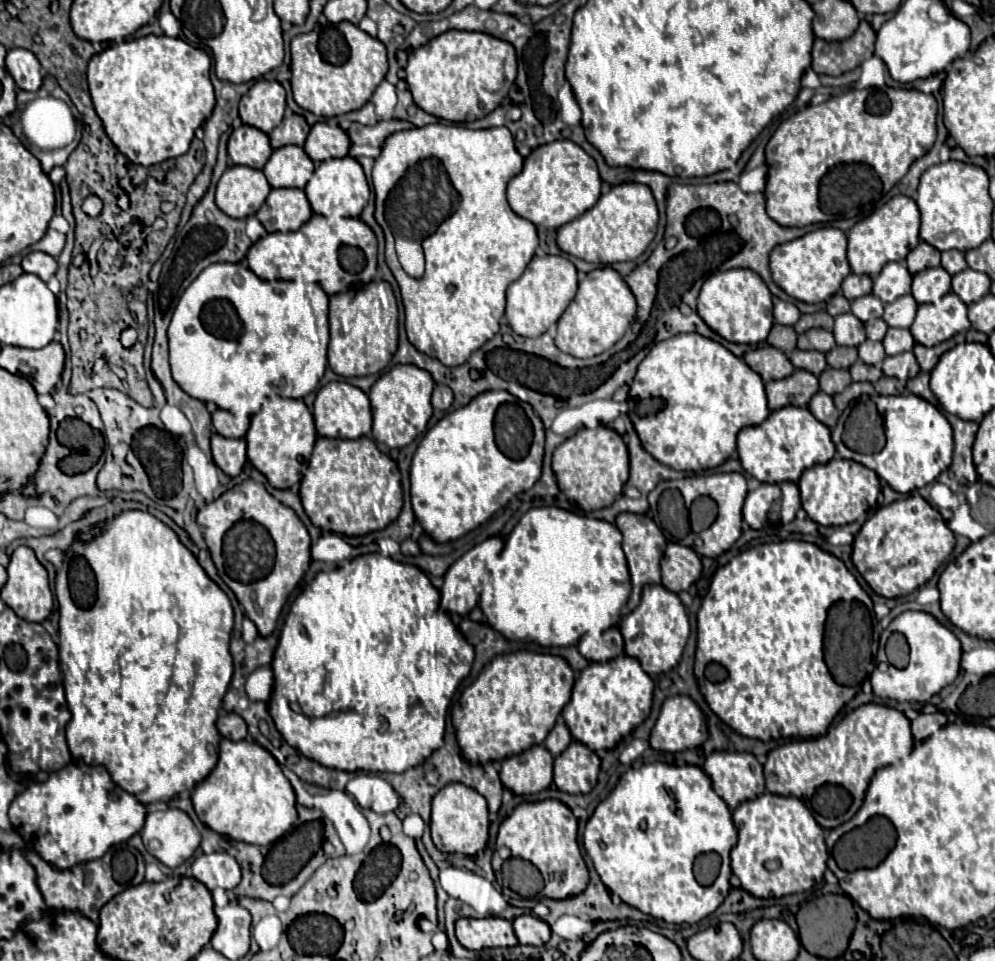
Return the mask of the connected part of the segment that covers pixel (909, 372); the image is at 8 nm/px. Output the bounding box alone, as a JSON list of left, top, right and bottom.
[882,352,920,380]

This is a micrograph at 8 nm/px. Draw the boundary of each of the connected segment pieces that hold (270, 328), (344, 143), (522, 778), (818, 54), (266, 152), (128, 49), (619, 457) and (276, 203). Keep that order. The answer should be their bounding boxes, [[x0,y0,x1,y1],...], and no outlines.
[[168,264,328,416],[304,122,350,160],[500,744,554,794],[812,20,876,76],[228,126,272,168],[88,34,214,166],[552,426,628,512],[256,188,312,232]]

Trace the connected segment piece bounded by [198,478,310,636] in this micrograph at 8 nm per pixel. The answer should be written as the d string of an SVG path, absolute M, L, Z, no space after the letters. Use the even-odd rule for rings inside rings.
M248 478L242 484L226 490L218 500L204 504L198 510L198 524L204 526L204 538L206 538L206 544L208 544L210 552L212 552L212 558L216 562L218 574L230 586L230 590L236 594L238 602L244 606L246 616L258 626L258 634L268 636L276 626L276 620L280 616L280 610L282 610L288 594L300 584L304 572L310 566L310 534L308 534L306 526L294 514L294 510L290 510L290 506L284 506L282 502L278 502L272 494L268 494L264 484L260 484L252 478ZM238 520L260 522L264 528L268 528L268 532L270 532L270 536L276 544L276 562L274 562L272 572L268 576L256 580L256 582L250 582L250 584L232 580L224 570L222 538L224 538L226 530L232 524L236 524Z

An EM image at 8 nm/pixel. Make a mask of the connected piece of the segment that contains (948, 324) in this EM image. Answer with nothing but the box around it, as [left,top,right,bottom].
[910,294,970,346]

